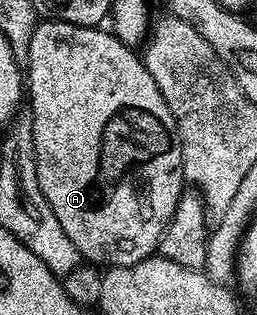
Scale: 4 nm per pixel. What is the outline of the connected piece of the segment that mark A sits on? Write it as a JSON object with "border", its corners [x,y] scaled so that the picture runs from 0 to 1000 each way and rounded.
{"border":[[[152,63],[125,102],[121,143],[93,184],[93,244],[109,260],[109,368],[125,390],[132,432],[132,489],[140,492],[140,568],[156,568],[156,606],[171,606],[171,632],[187,632],[187,657],[233,695],[233,721],[249,721],[249,746],[280,759],[307,806],[339,832],[381,848],[440,848],[451,841],[510,841],[545,835],[564,816],[603,813],[615,762],[638,746],[654,708],[693,654],[716,610],[708,552],[704,454],[693,448],[685,390],[669,352],[654,346],[638,308],[623,295],[607,254],[591,251],[556,184],[510,146],[490,143],[440,102],[397,86],[342,79],[284,79],[245,67]]]}

